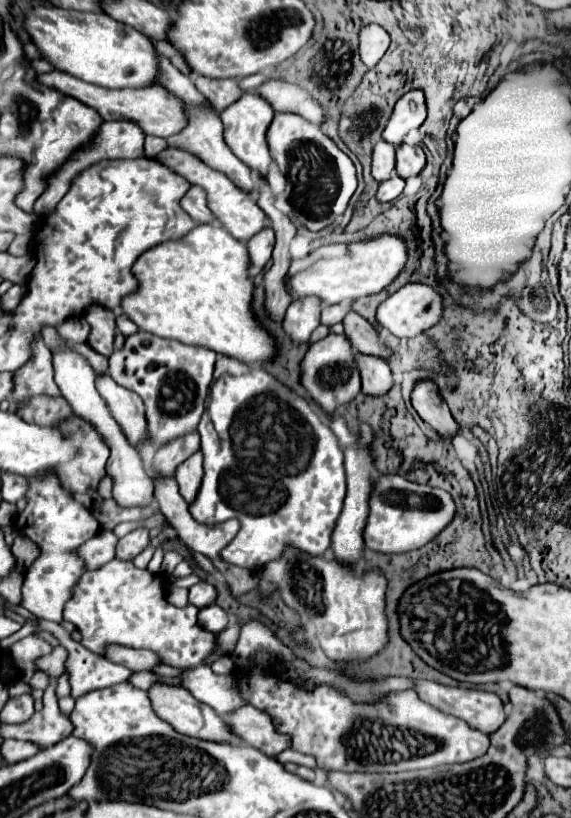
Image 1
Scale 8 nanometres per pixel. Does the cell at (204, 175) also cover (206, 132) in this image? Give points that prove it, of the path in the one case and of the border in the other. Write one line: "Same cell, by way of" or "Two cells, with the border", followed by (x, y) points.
Two cells, with the border (178, 149), (185, 153), (193, 154), (193, 157), (199, 158), (205, 165), (225, 174), (225, 177), (228, 177), (229, 181), (231, 181)

